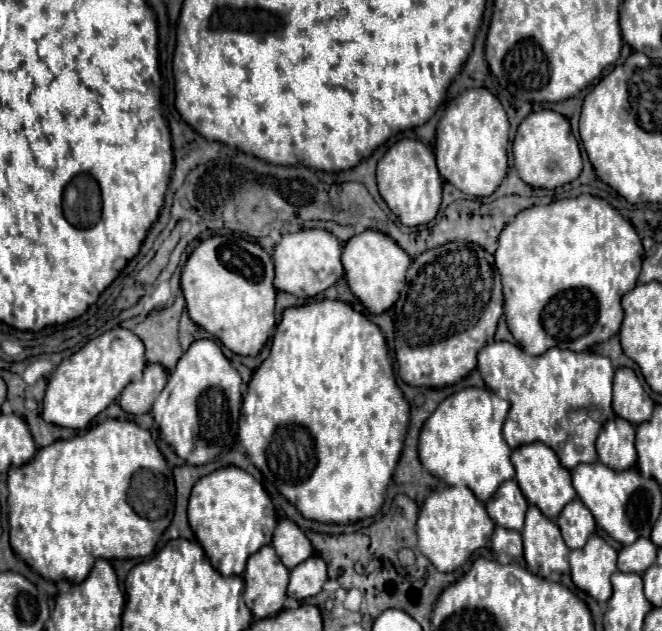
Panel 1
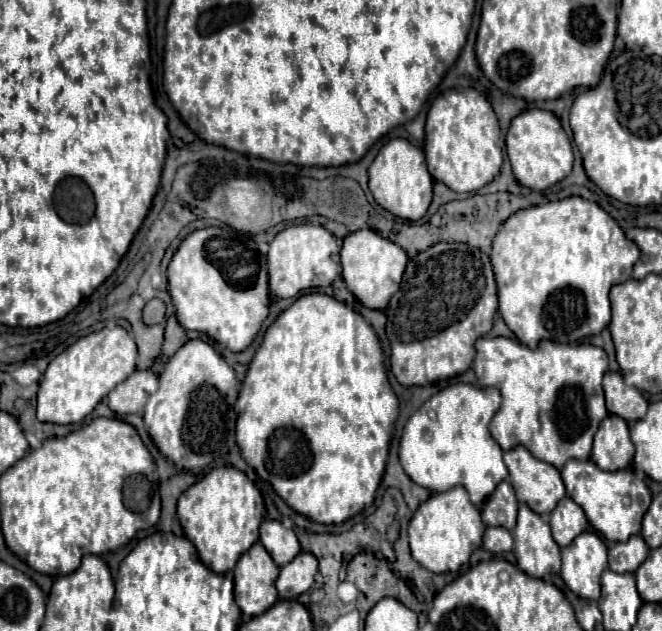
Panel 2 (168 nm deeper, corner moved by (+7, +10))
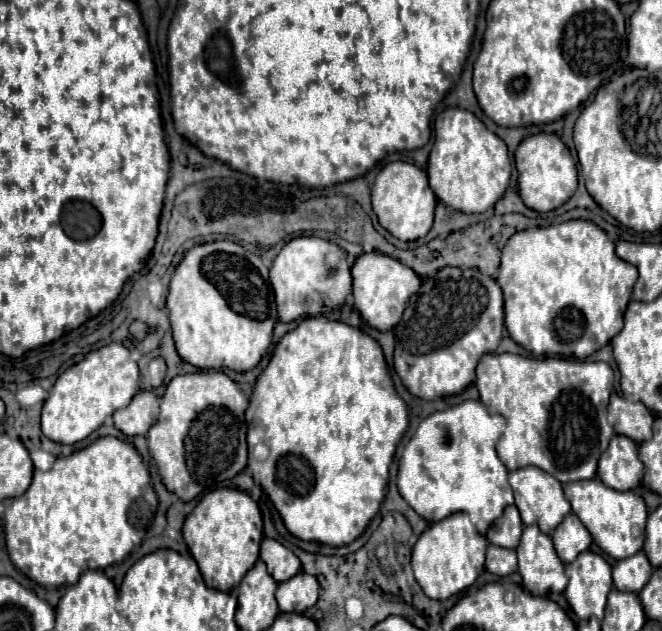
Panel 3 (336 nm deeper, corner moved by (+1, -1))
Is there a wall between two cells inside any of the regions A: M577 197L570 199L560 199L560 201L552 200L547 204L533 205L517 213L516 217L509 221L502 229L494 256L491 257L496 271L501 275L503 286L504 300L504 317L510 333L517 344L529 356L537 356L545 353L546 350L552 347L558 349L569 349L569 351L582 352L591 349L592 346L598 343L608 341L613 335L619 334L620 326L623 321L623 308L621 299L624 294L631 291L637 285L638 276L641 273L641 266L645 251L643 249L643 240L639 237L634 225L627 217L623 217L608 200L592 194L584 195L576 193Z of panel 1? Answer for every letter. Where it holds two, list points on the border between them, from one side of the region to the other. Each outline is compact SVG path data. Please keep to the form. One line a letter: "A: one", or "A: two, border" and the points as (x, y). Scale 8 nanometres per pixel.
A: one

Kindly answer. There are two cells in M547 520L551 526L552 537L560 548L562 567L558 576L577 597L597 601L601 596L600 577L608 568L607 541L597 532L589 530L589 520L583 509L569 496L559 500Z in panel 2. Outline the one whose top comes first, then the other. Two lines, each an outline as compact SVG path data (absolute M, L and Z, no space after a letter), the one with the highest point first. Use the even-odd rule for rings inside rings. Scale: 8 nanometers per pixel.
M569 496L559 500L547 517L552 537L559 548L567 547L581 533L589 531L589 520L585 513Z
M593 530L581 533L567 547L560 548L560 576L577 597L597 601L600 577L608 568L607 541Z

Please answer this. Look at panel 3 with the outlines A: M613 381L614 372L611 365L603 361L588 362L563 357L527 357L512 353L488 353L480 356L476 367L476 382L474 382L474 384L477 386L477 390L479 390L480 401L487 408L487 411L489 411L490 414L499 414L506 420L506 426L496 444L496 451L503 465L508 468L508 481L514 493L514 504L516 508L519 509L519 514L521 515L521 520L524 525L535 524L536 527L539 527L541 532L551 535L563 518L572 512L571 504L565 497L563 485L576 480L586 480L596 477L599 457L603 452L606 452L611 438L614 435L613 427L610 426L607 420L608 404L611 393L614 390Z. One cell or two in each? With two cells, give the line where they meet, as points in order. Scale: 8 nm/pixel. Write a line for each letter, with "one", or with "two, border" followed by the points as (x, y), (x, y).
A: two, border (508, 471), (526, 465), (534, 465), (550, 473), (562, 485)

